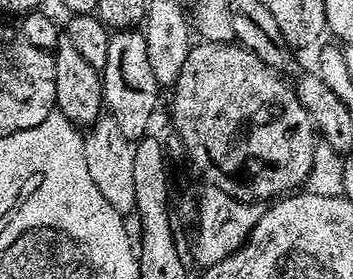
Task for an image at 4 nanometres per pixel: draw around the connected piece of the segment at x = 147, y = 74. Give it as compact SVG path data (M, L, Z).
M137 29L116 30L109 38L108 59L102 72L103 94L120 133L129 141L141 140L150 130L159 99L158 81L144 34Z

